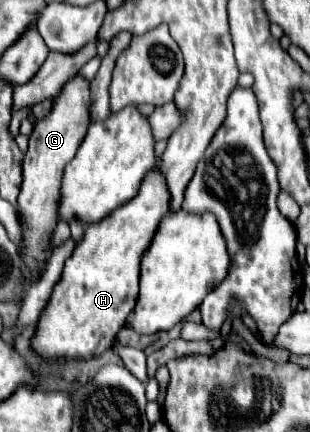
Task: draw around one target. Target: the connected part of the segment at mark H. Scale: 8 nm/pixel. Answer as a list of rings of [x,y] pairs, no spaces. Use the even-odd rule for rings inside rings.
[[[153,168],[153,172],[147,174],[135,198],[121,204],[99,224],[91,224],[73,254],[65,260],[63,274],[55,284],[31,338],[31,348],[41,358],[91,360],[115,342],[117,332],[123,328],[135,306],[141,254],[169,210],[169,192],[157,170],[159,168]]]

